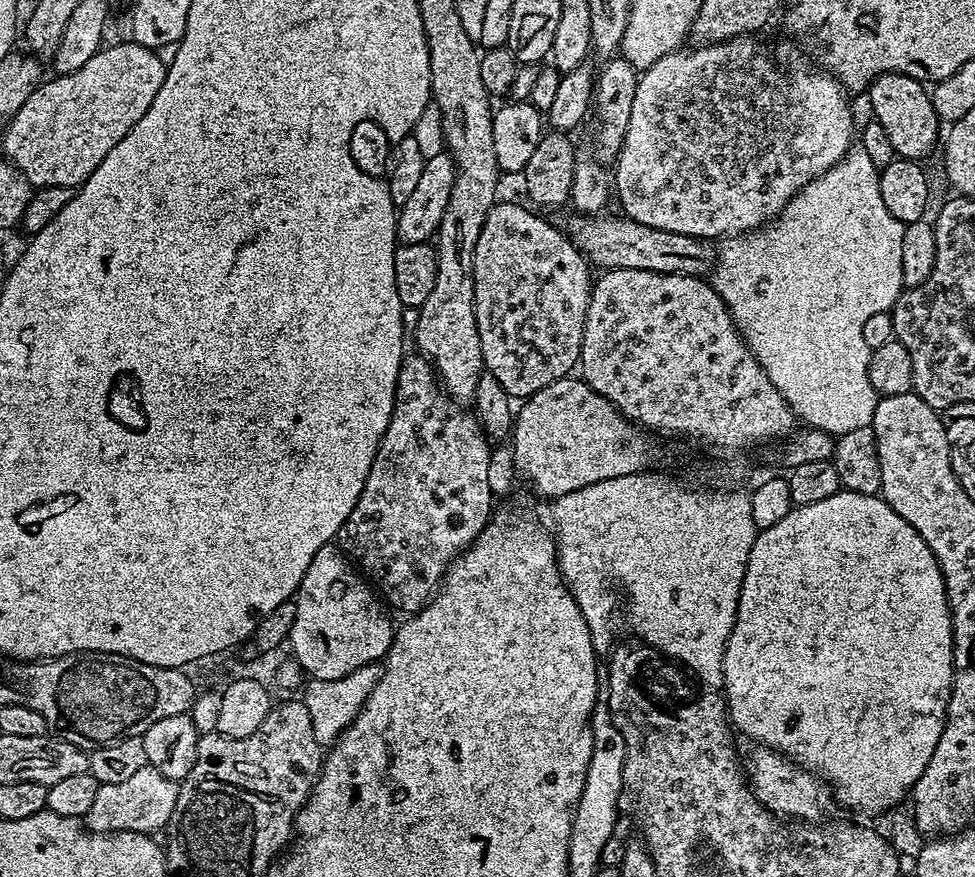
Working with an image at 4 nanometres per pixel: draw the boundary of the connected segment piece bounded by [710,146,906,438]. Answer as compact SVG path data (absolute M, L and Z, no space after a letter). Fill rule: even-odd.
M860 146L849 148L835 166L821 173L820 176L815 176L805 188L800 188L798 194L790 198L790 202L771 222L765 223L759 230L727 237L721 243L724 245L715 249L714 267L710 273L712 288L728 304L732 320L736 323L741 338L748 343L748 349L754 354L762 370L768 372L774 386L784 395L793 412L802 414L803 423L807 427L828 432L833 438L846 434L850 430L867 428L872 423L878 393L874 390L874 386L870 386L868 363L872 353L862 338L862 325L866 322L866 318L870 318L870 314L891 312L900 293L906 288L902 278L902 234L905 224L898 222L898 218L894 218L894 214L886 210L885 204L882 203L882 190L878 190L879 181L880 169L870 162L866 150Z

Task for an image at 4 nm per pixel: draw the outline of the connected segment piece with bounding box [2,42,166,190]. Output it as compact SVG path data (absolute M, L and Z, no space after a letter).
M112 44L101 47L99 52L74 74L53 75L37 84L34 94L22 102L22 106L7 121L2 151L7 154L12 165L25 176L33 189L71 188L84 184L98 170L110 148L118 146L122 138L150 110L154 94L162 90L166 66L160 61L159 51L138 45Z

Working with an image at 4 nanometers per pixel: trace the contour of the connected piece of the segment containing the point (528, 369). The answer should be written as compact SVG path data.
M497 202L490 210L490 214L486 214L486 222L482 222L482 234L478 234L478 242L474 245L474 314L478 322L478 338L482 342L484 366L487 372L494 374L494 378L498 378L498 383L502 386L502 390L506 390L506 394L513 398L533 396L538 390L565 379L571 373L568 371L571 368L573 371L579 365L582 330L586 322L586 310L588 309L594 283L593 273L588 273L590 264L584 253L578 251L576 245L572 243L571 239L561 229L560 233L554 225L547 224L539 216L539 214L541 215L539 211L533 210L531 207L528 208L523 208L520 204Z

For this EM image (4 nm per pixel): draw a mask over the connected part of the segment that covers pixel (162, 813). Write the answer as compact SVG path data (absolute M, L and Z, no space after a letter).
M143 768L123 782L100 785L94 806L90 806L86 817L87 827L97 832L156 834L160 827L163 829L171 821L179 793L177 781L166 778L166 774L158 774L158 770L153 768Z

